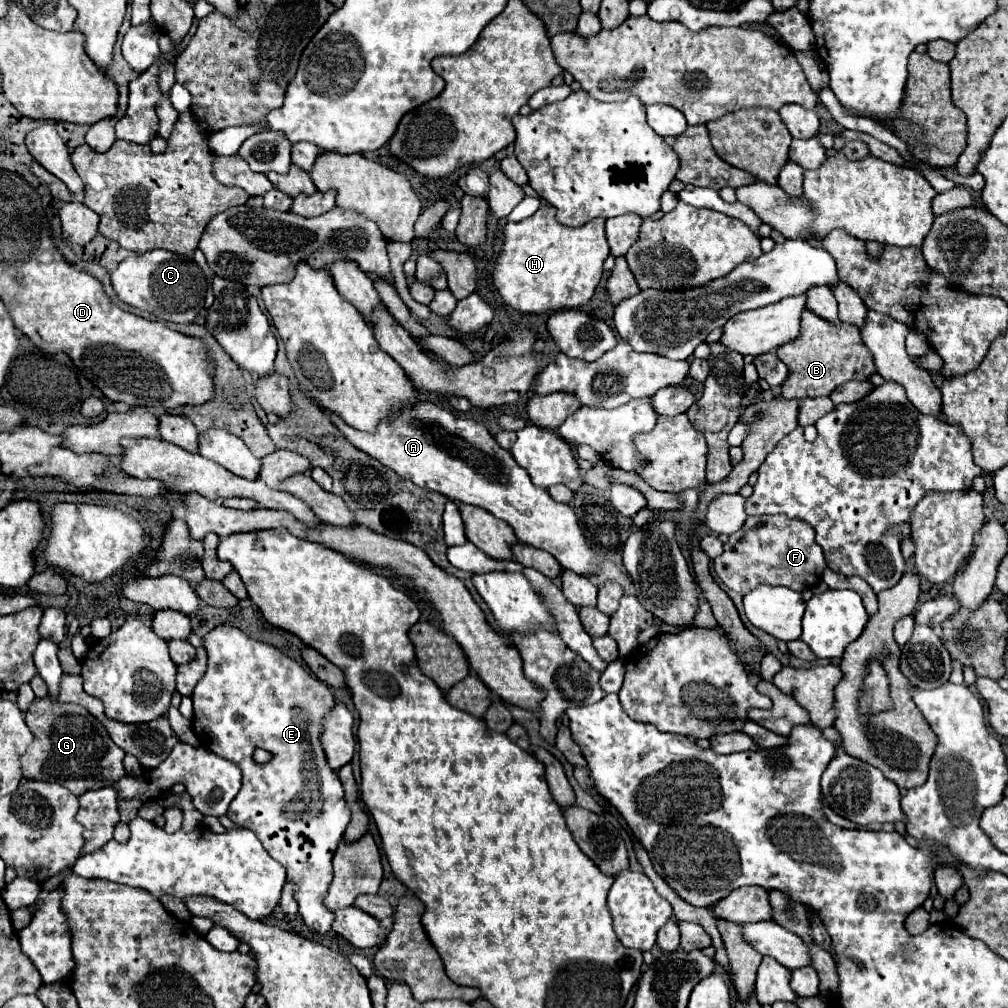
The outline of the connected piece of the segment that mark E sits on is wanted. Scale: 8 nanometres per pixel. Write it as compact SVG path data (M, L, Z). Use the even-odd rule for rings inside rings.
M228 623L214 627L204 637L204 647L208 653L208 669L192 693L192 727L204 749L236 763L242 769L242 789L234 797L226 815L238 827L258 833L270 857L288 869L288 881L298 885L296 901L300 917L310 931L324 935L330 931L334 917L332 911L324 907L322 899L328 889L328 881L332 881L332 857L344 835L344 829L350 823L350 809L344 801L344 789L338 775L328 769L318 741L320 721L334 705L334 695L328 685L310 675L298 661L284 655L274 645L250 639L244 631ZM256 747L272 753L272 759L266 765L258 765L252 759Z

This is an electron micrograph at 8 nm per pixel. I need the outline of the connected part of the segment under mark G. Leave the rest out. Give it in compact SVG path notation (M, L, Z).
M36 699L26 711L26 725L34 733L32 747L22 755L22 773L26 779L60 783L74 795L114 787L124 775L124 751L114 745L102 721L80 705L56 705L48 699Z

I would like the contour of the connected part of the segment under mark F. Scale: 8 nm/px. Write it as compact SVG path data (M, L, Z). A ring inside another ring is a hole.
M786 515L748 517L742 529L728 537L724 553L714 559L716 575L728 589L740 595L746 595L760 583L784 585L794 591L810 589L820 581L824 567L826 561L820 545L814 541L814 529L800 519L790 519Z

